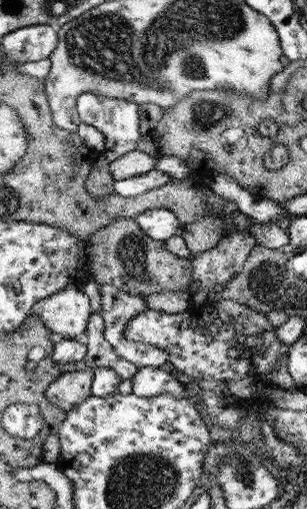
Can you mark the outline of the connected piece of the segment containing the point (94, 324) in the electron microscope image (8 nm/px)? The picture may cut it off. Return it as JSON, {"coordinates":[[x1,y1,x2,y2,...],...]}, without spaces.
{"coordinates":[[92,314,88,320,86,343,87,352,83,362,89,368,107,367,112,368,123,380,131,379,139,370,138,365,132,361,125,360,115,353,115,349,103,337,103,331,106,328,104,318,99,314]]}

